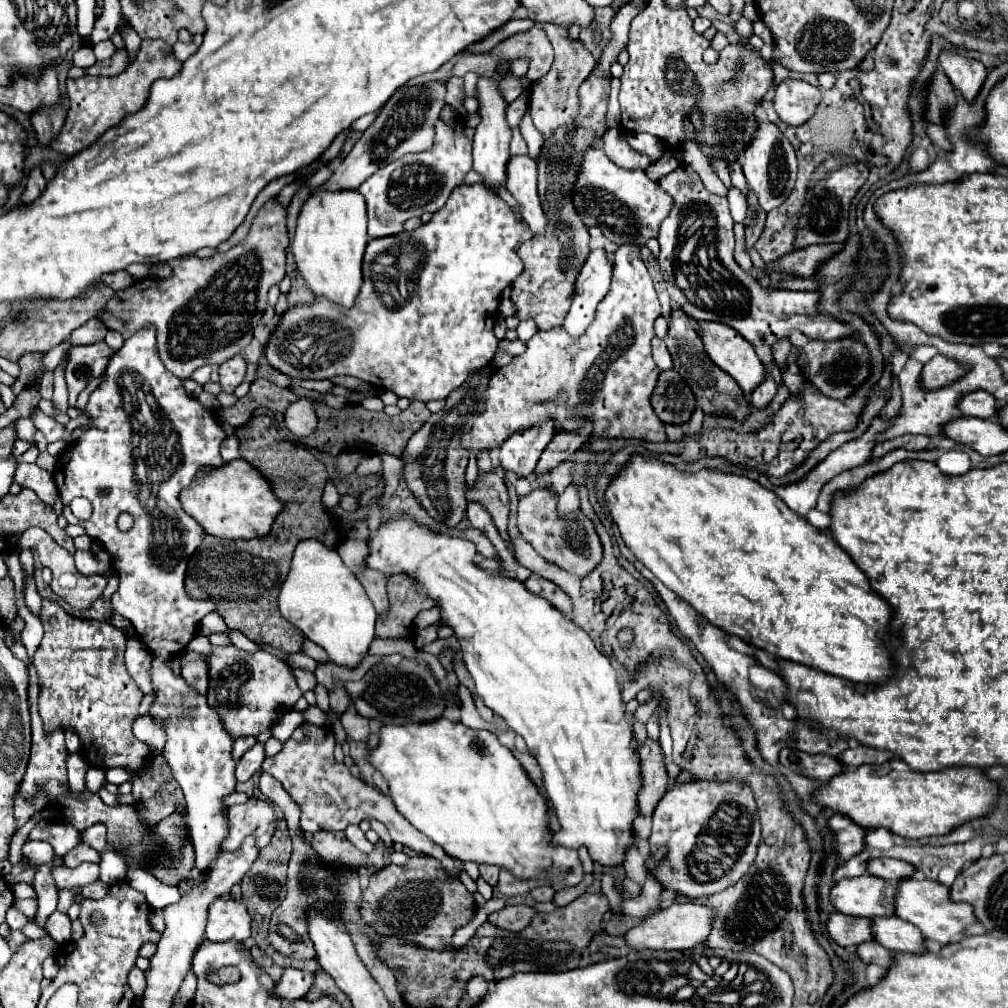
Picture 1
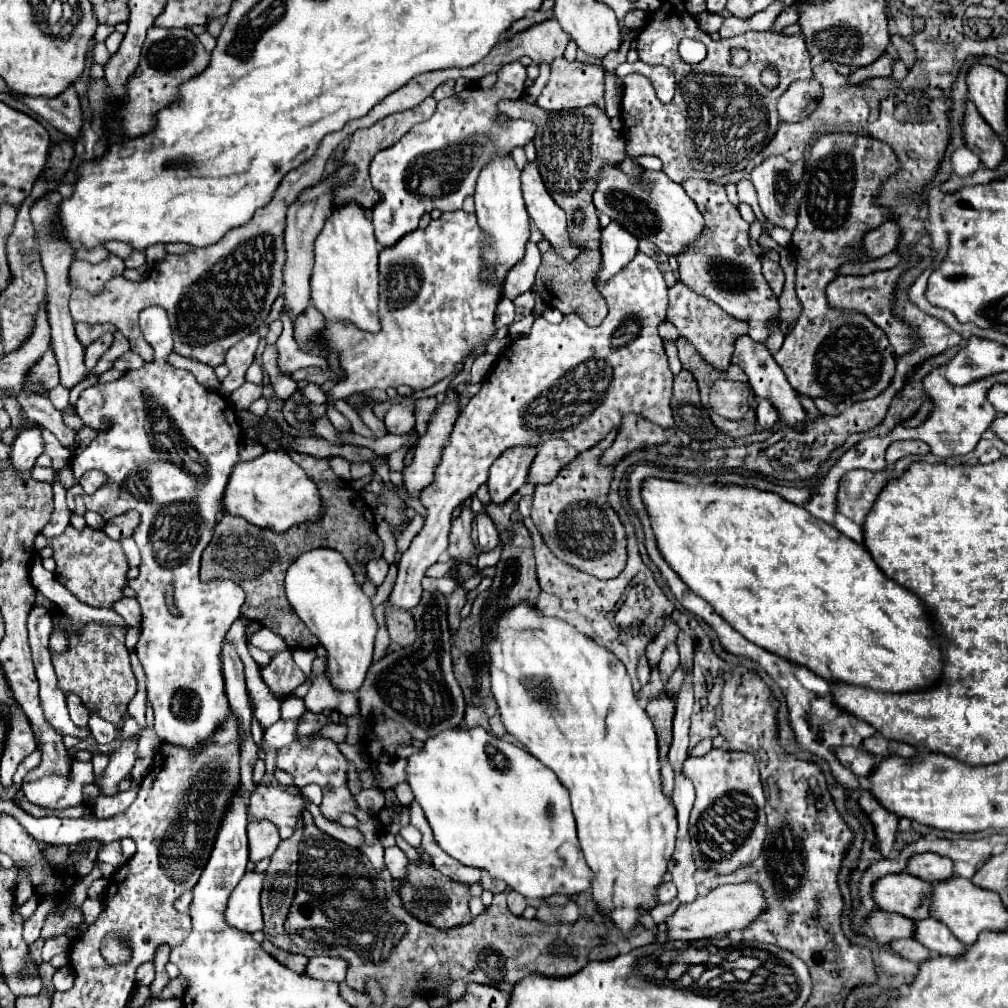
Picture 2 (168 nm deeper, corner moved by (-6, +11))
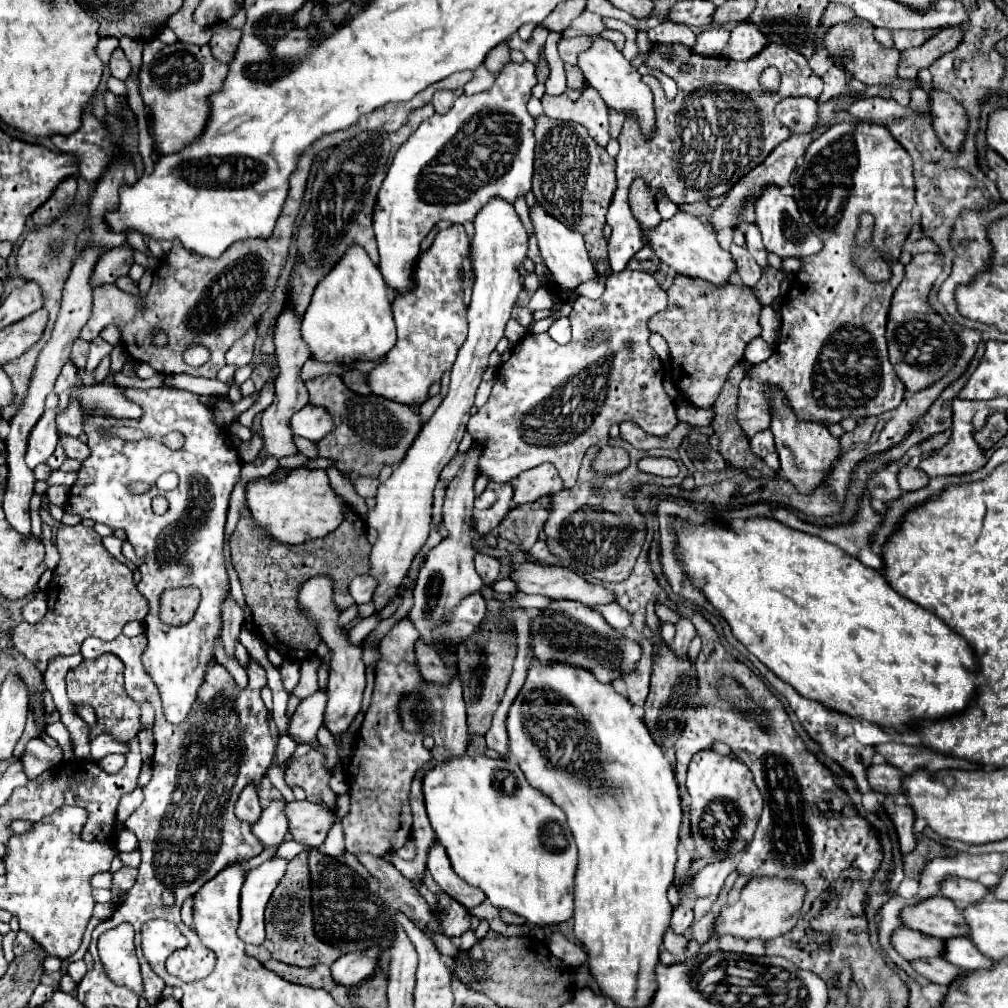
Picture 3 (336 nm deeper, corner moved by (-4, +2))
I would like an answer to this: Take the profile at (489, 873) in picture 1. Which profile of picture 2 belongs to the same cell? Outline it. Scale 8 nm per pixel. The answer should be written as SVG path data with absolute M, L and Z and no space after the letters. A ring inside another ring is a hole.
M483 871L483 875L481 875L481 887L487 889L487 891L491 891L493 895L495 895L495 893L501 893L501 891L507 889L507 885L503 885L503 881L495 881L495 879L491 879L489 873L485 873L485 871Z

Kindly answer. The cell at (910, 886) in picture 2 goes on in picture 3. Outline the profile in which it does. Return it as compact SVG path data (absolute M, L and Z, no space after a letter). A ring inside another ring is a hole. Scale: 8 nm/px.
M943 896L927 898L915 906L903 908L901 922L911 930L937 936L941 940L951 936L967 936L967 924L963 922L961 910Z

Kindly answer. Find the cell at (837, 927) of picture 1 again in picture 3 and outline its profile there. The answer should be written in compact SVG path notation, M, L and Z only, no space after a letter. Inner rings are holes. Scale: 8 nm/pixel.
M901 926L893 932L891 944L905 960L937 958L943 952L943 940L927 936L927 934L919 934L919 932L909 930L905 926Z

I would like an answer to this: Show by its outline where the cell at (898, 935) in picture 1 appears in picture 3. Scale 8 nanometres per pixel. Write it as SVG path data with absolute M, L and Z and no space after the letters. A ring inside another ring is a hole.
M963 936L945 940L943 958L947 962L959 966L961 970L979 970L979 968L991 966L991 962L993 962L993 960L985 958L983 954L979 954L979 950L975 950L975 946L969 942L969 938L963 938Z

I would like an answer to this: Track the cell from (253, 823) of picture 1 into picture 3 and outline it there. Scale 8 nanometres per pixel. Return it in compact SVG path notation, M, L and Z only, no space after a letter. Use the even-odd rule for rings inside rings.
M307 800L287 802L283 812L289 818L289 832L293 840L303 846L317 848L335 822L335 814L331 810L323 810L321 806L315 806Z

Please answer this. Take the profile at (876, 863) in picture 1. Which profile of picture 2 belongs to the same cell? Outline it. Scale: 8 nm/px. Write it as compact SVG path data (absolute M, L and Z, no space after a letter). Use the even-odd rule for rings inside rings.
M923 853L909 861L907 871L911 875L917 875L923 881L929 881L929 883L947 881L953 875L953 861L947 857L941 857L941 855Z

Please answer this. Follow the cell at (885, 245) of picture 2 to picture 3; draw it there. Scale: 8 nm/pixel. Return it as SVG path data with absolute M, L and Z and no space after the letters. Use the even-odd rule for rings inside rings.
M915 226L911 230L911 234L907 236L907 240L903 242L903 252L911 252L911 254L919 254L919 252L937 252L935 244L919 230L919 226Z

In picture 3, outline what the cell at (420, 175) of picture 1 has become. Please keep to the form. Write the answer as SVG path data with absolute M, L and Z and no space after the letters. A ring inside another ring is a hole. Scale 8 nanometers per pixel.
M509 62L499 74L491 90L459 96L453 108L447 114L435 114L427 118L401 148L397 150L387 176L379 188L375 210L373 210L373 230L379 246L379 270L385 282L395 292L405 292L413 286L411 270L421 252L419 244L427 236L427 232L439 220L451 222L467 222L473 220L475 214L487 204L487 198L501 196L507 202L513 202L519 194L527 194L531 190L533 176L533 156L535 156L535 138L533 126L535 120L527 112L527 100L531 96L531 88L537 84L535 66L531 62Z

